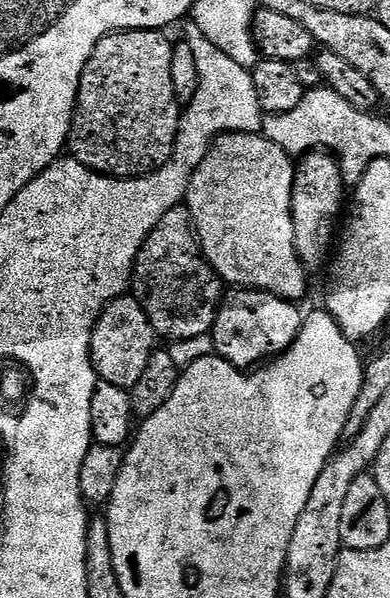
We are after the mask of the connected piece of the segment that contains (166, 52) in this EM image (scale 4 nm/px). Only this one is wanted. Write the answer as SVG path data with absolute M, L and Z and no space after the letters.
M122 30L108 34L94 48L91 60L87 60L77 89L77 106L73 110L67 150L88 170L108 174L110 178L141 178L167 164L173 155L183 110L175 96L175 88L171 88L174 43L168 42L165 36L159 30Z

